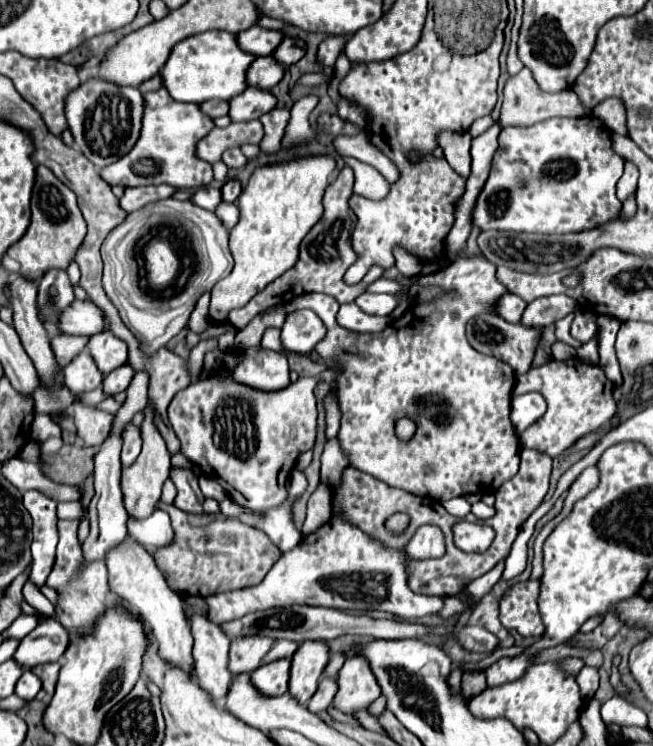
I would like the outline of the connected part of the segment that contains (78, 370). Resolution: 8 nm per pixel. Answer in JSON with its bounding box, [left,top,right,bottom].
[64,350,102,388]

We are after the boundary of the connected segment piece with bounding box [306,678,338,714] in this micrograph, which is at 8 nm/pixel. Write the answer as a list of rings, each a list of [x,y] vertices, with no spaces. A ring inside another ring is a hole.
[[[322,678],[322,682],[318,684],[318,690],[316,694],[308,700],[308,710],[310,712],[322,712],[326,710],[330,704],[332,704],[332,698],[334,698],[334,692],[336,692],[336,680],[330,680],[330,678]]]

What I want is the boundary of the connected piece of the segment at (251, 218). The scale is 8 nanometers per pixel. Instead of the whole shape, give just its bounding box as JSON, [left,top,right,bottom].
[208,156,334,324]

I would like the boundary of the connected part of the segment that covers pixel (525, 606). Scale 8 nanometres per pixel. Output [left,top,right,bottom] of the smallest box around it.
[500,580,544,636]

